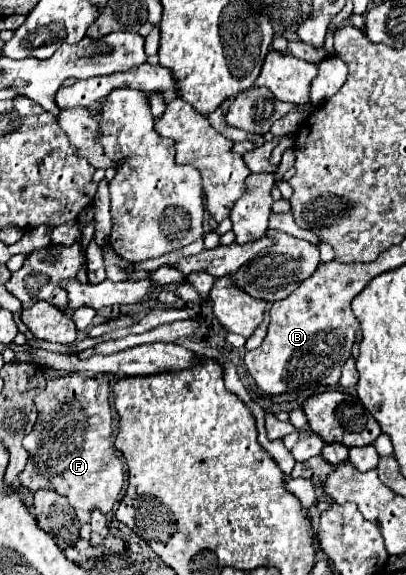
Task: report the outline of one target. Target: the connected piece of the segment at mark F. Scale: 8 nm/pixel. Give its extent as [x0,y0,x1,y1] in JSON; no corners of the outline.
[20,376,124,524]

